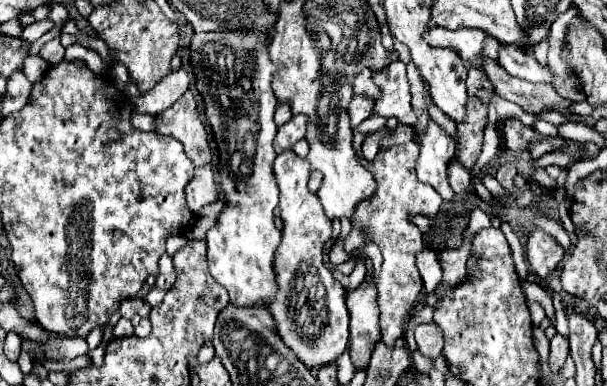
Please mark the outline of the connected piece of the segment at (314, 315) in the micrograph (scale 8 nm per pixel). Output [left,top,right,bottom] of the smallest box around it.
[269,149,349,367]

